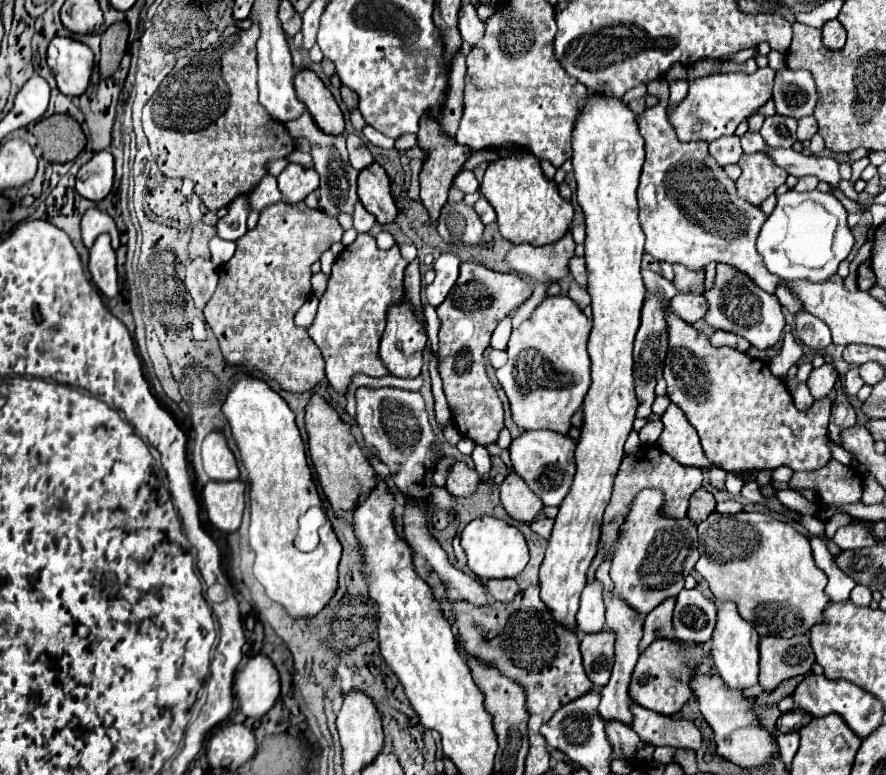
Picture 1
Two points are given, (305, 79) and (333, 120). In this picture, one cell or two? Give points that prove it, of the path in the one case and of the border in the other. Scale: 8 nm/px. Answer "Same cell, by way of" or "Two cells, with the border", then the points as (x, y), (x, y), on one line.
Same cell, by way of (317, 97)

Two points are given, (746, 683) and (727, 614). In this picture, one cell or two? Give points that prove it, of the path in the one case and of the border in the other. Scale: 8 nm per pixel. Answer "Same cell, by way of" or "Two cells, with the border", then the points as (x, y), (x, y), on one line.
Same cell, by way of (750, 665)

